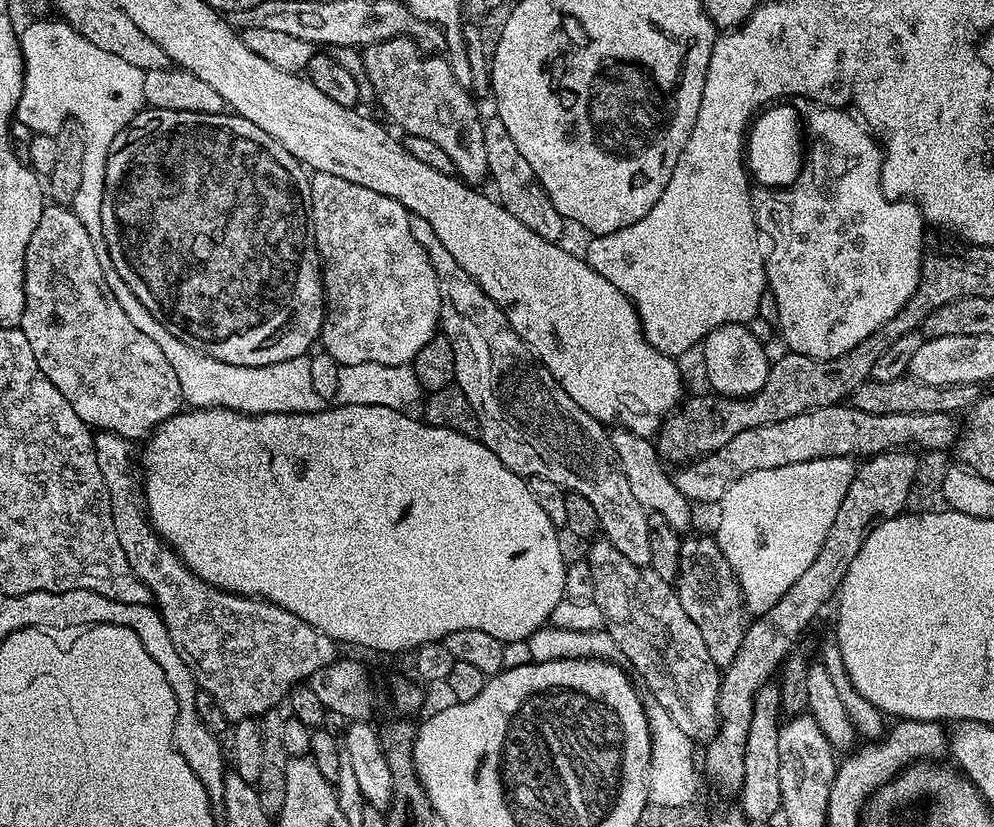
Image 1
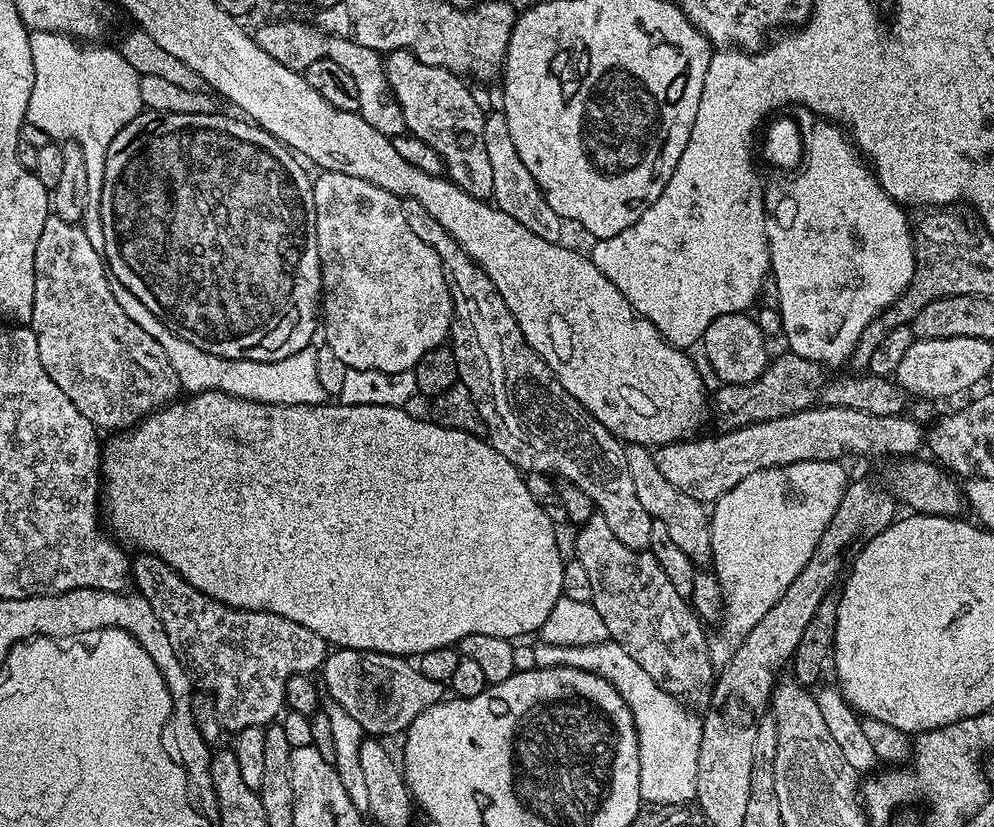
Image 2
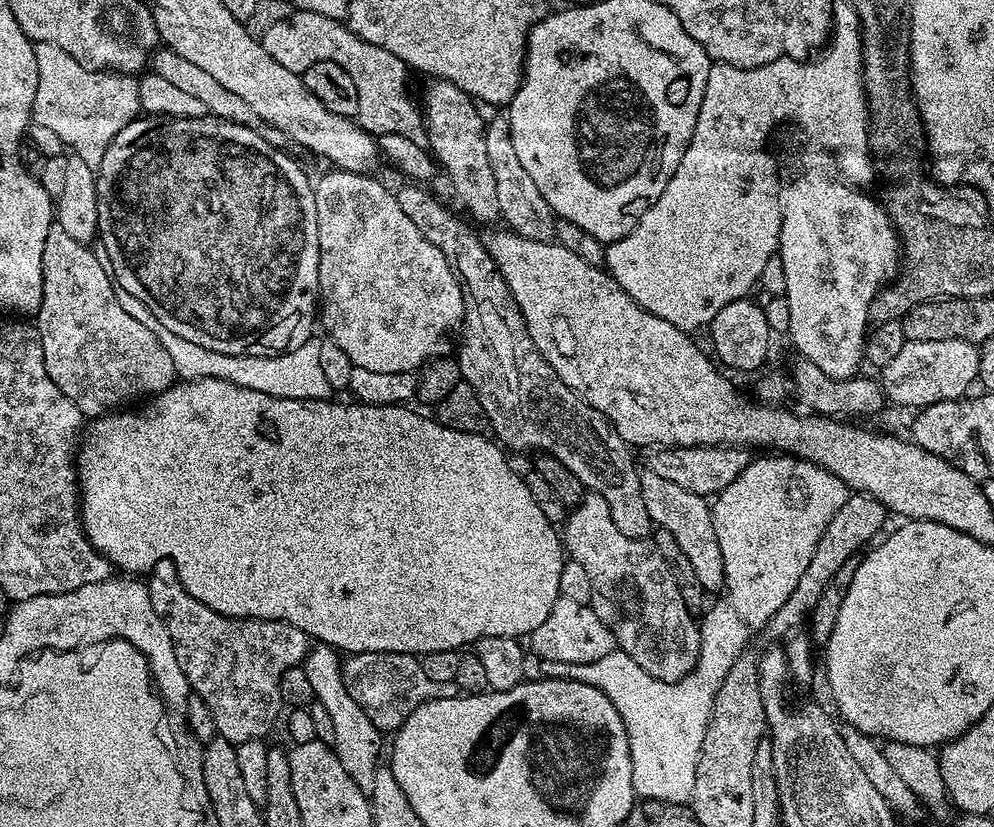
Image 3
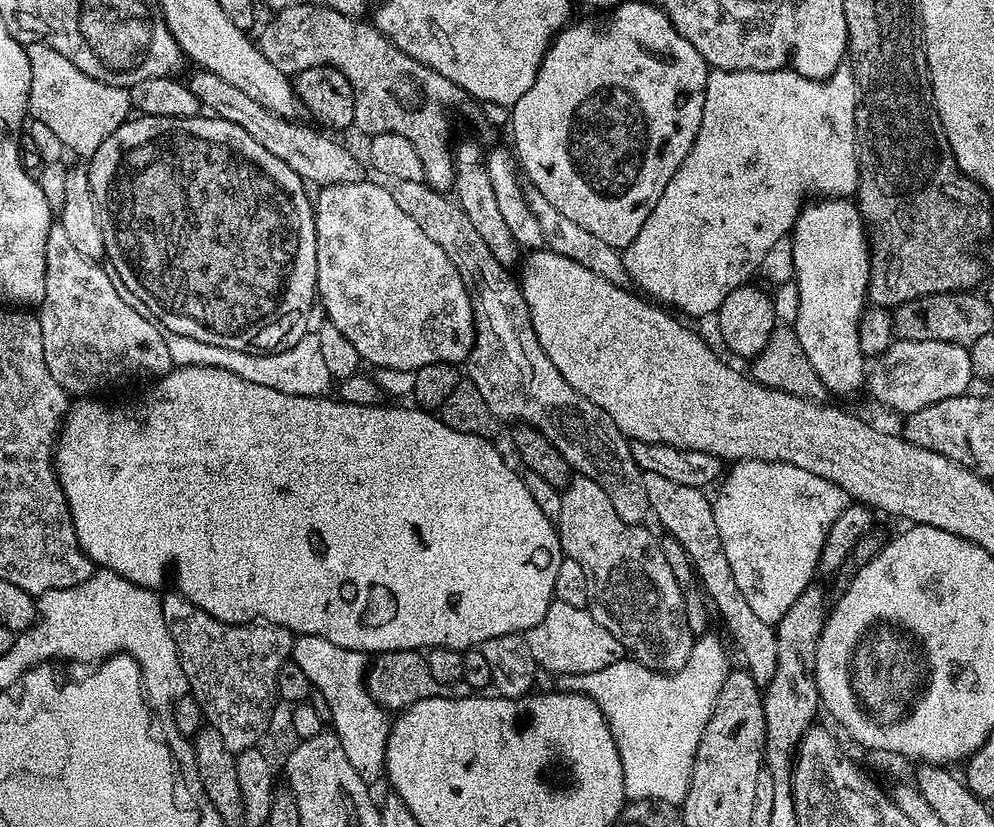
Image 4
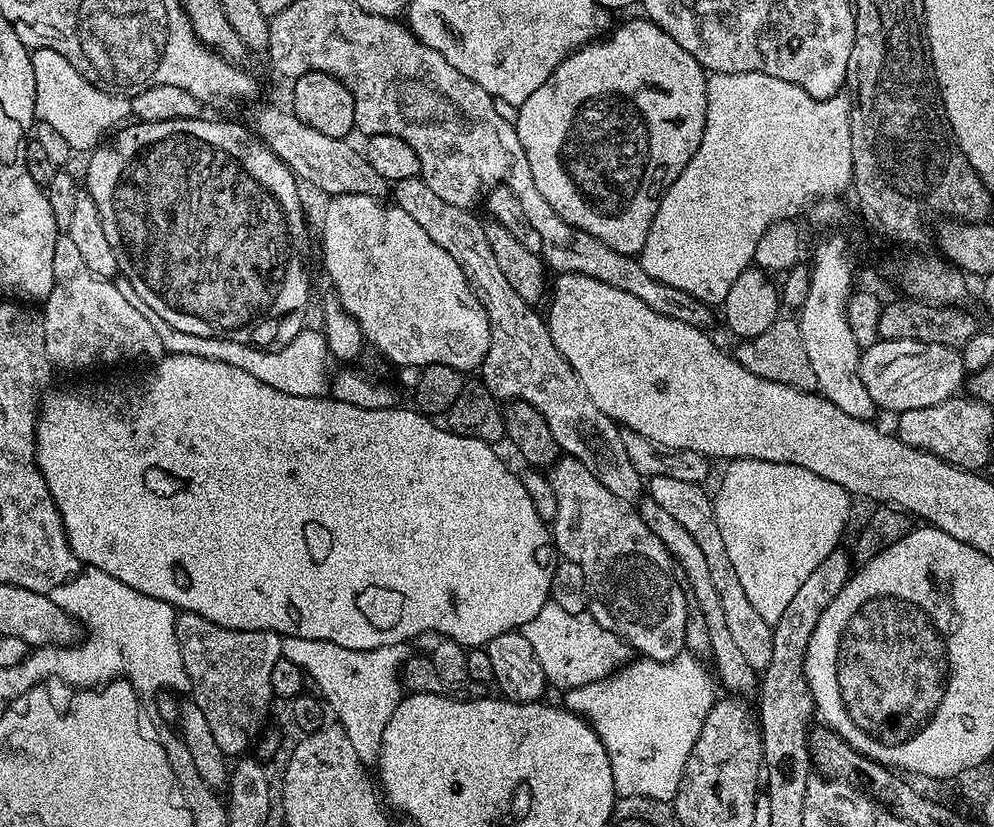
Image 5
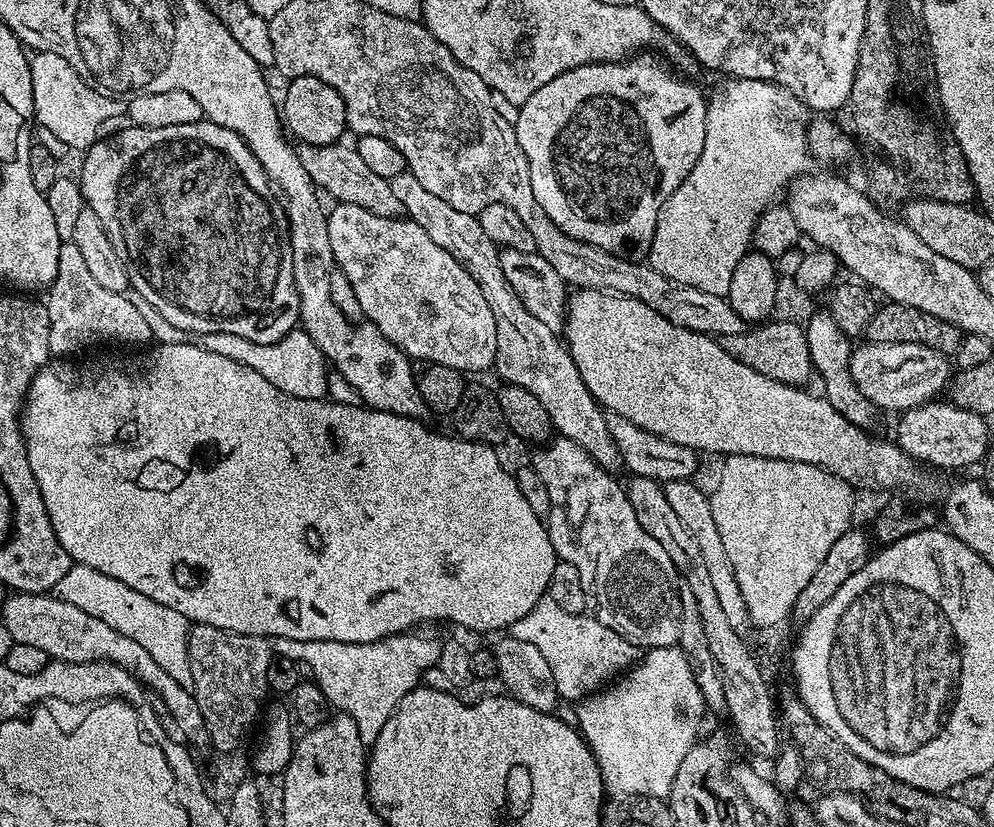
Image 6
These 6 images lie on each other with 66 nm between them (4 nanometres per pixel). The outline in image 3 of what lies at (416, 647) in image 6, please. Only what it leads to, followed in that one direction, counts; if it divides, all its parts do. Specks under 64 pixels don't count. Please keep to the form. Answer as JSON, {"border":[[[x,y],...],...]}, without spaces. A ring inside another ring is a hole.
{"border":[[[315,643],[310,649],[302,667],[309,677],[310,686],[313,687],[316,700],[322,702],[329,711],[333,720],[335,742],[332,745],[333,752],[339,758],[342,768],[346,770],[350,778],[365,795],[370,796],[374,790],[374,774],[380,767],[380,750],[382,748],[383,735],[377,730],[370,718],[366,718],[360,704],[354,702],[347,694],[344,685],[342,660],[339,653],[329,647],[328,644]]]}

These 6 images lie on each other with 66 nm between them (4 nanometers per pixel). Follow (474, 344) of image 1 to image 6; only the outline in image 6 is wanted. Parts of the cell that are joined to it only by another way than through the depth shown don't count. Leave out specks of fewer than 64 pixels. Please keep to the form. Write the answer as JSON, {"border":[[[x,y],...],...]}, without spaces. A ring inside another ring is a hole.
{"border":[[[410,171],[398,174],[391,183],[404,207],[403,215],[422,226],[422,230],[430,234],[430,242],[438,242],[438,246],[459,260],[474,282],[478,282],[498,326],[494,372],[501,376],[500,380],[530,390],[545,406],[546,413],[552,419],[552,427],[559,435],[582,446],[582,450],[586,450],[586,454],[590,454],[590,458],[594,458],[594,462],[607,472],[619,473],[618,470],[624,468],[624,460],[612,440],[605,413],[590,394],[586,382],[582,382],[582,374],[578,374],[578,366],[574,366],[574,358],[561,337],[552,332],[550,326],[538,322],[538,318],[522,306],[518,294],[510,290],[510,282],[506,282],[502,274],[498,246],[486,238],[486,230],[482,230],[479,219],[462,210],[454,210],[454,206],[442,202],[442,198],[430,194],[430,190],[426,190],[426,186],[422,186],[422,182],[418,182]]]}

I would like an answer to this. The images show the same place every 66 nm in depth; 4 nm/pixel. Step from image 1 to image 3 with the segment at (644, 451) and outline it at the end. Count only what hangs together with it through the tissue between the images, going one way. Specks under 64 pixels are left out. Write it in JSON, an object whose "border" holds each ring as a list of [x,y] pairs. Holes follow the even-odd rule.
{"border":[[[647,466],[640,468],[640,481],[642,502],[646,502],[646,510],[650,513],[653,525],[670,530],[670,534],[674,534],[674,539],[678,541],[678,546],[682,546],[682,554],[686,554],[698,582],[702,582],[705,593],[719,593],[724,587],[724,567],[722,550],[718,547],[718,534],[714,534],[709,501],[690,490],[682,490],[682,486],[654,474],[654,470]]]}

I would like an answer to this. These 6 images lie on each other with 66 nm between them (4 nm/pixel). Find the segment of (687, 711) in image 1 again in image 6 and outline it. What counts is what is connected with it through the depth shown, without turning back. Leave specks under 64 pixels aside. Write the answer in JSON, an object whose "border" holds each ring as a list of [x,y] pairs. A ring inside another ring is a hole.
{"border":[[[557,435],[535,450],[537,452],[533,454],[530,466],[538,474],[538,478],[542,478],[542,482],[546,482],[546,491],[550,493],[550,506],[552,507],[550,514],[546,518],[548,543],[554,546],[560,560],[570,562],[570,566],[574,566],[574,570],[578,570],[578,574],[582,577],[582,590],[586,590],[589,601],[594,605],[594,608],[596,604],[597,610],[595,609],[594,612],[596,620],[602,622],[602,626],[610,626],[610,630],[622,634],[622,638],[640,645],[641,649],[644,650],[649,648],[670,648],[678,645],[678,618],[682,610],[682,602],[680,601],[682,580],[677,573],[674,562],[670,562],[670,554],[666,554],[666,550],[662,550],[658,538],[650,538],[650,534],[646,534],[646,530],[642,530],[642,522],[638,522],[638,514],[634,514],[634,506],[630,506],[628,501],[625,485],[623,483],[619,484],[613,473],[607,472],[606,469],[598,466],[594,462],[594,458],[590,458],[590,454],[586,454],[586,450],[582,450],[582,446],[570,442],[564,436]]]}

